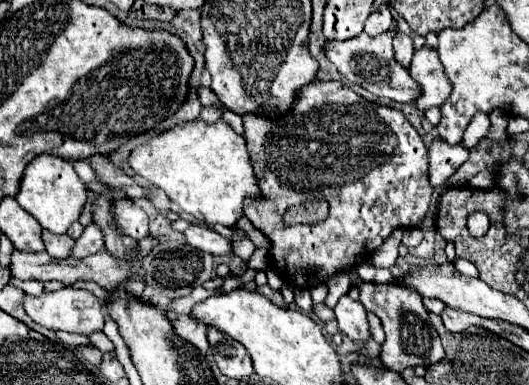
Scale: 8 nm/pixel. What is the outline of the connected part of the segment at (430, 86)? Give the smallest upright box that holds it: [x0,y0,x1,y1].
[409,45,451,111]

